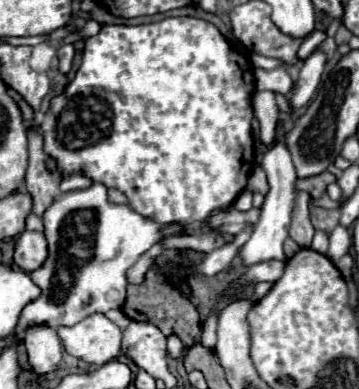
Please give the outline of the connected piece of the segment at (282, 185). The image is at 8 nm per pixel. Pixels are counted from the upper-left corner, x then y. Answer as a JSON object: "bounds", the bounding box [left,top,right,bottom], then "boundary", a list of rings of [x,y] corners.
{"bounds":[241,123,297,265],"boundary":[[[277,123],[275,129],[275,143],[273,147],[263,155],[261,167],[267,173],[267,181],[269,181],[269,191],[265,195],[263,207],[261,207],[261,217],[259,223],[253,229],[251,239],[241,247],[241,257],[245,265],[255,265],[261,261],[269,261],[269,259],[285,259],[283,253],[283,241],[287,239],[289,233],[289,225],[291,225],[291,215],[293,215],[293,207],[295,207],[295,199],[297,199],[297,173],[291,161],[291,153],[285,145],[287,139],[287,131],[283,123]]]}

